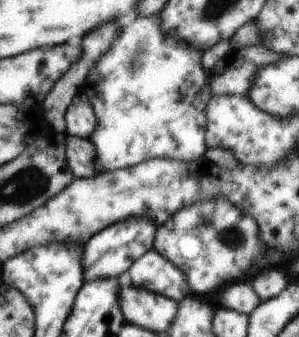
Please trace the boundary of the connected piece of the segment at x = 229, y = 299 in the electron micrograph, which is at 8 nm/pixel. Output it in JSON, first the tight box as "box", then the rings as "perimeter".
{"box":[220,280,260,315],"perimeter":[[[249,280],[236,281],[222,287],[220,291],[220,307],[237,311],[241,314],[250,315],[258,307],[260,299],[252,291]]]}

